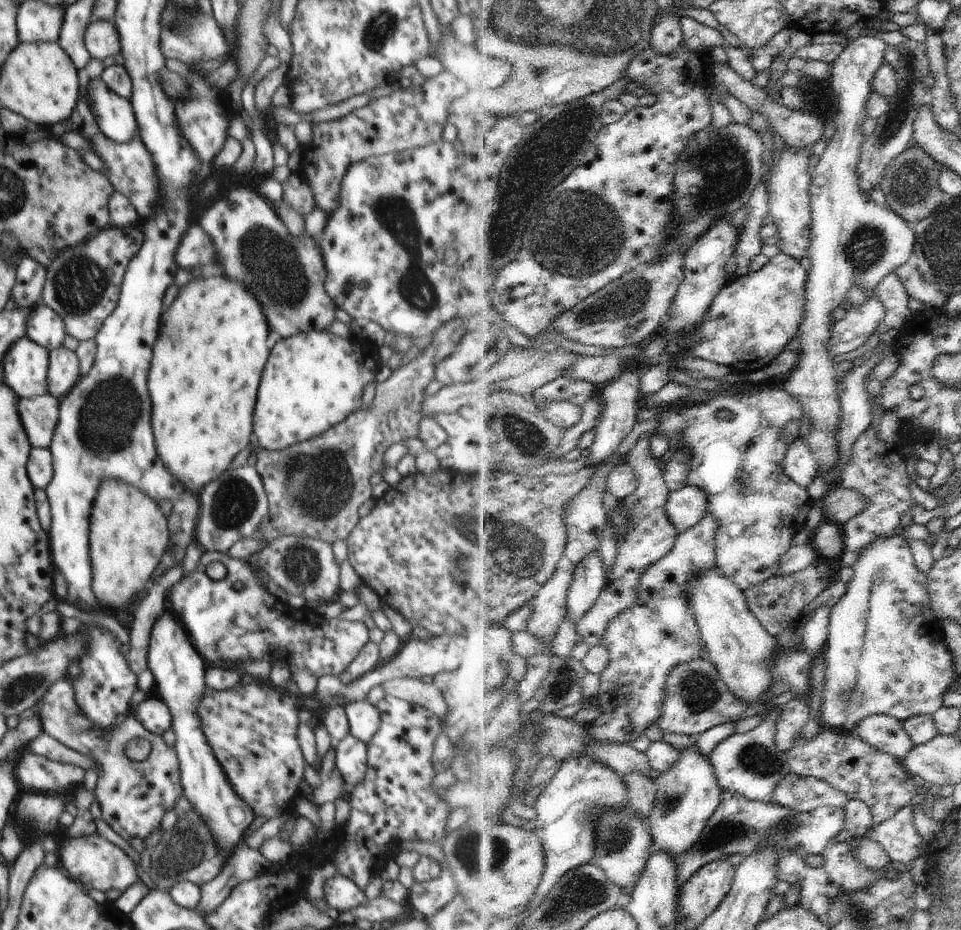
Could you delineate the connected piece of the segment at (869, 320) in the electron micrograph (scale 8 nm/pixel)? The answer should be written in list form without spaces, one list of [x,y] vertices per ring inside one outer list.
[[[868,294],[864,304],[856,304],[846,317],[835,323],[830,340],[830,354],[842,356],[862,348],[886,318],[886,306],[878,296]]]

